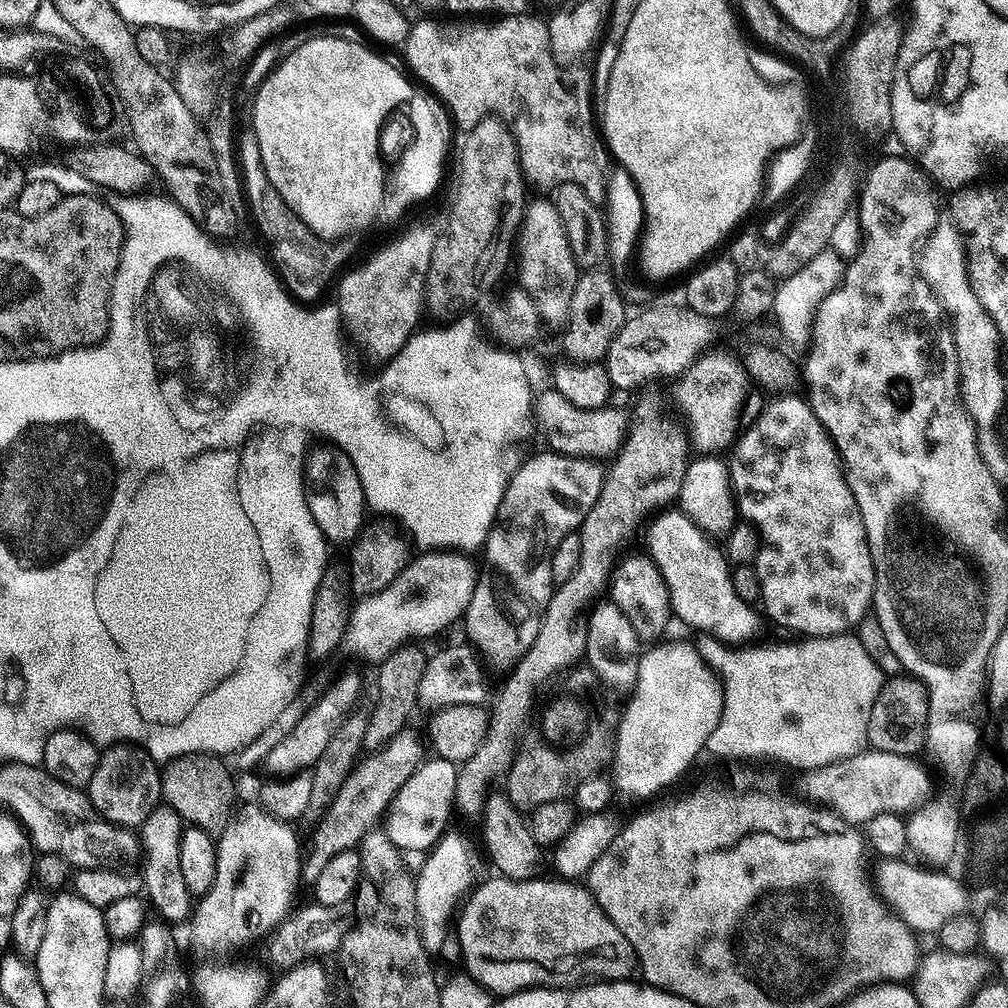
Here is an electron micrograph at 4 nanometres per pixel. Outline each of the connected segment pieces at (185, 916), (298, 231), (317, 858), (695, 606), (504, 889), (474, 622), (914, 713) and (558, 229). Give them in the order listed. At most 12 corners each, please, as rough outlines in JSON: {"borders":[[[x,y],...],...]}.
{"borders":[[[157,806],[138,829],[143,895],[172,926],[194,897],[178,866],[182,821]],[[255,132],[235,155],[247,211],[284,287],[319,296],[355,254],[323,240],[266,178]],[[403,730],[348,773],[301,859],[305,883],[377,827],[424,754]],[[679,510],[644,544],[671,615],[725,643],[751,641],[755,607],[729,563]],[[477,883],[459,959],[552,940],[566,982],[629,979],[632,947],[583,883]],[[543,451],[502,494],[462,617],[507,666],[538,638],[552,549],[598,502],[596,458]],[[906,674],[885,679],[868,748],[925,751],[928,692]],[[551,199],[520,224],[520,280],[545,321],[568,319],[578,269]]]}

